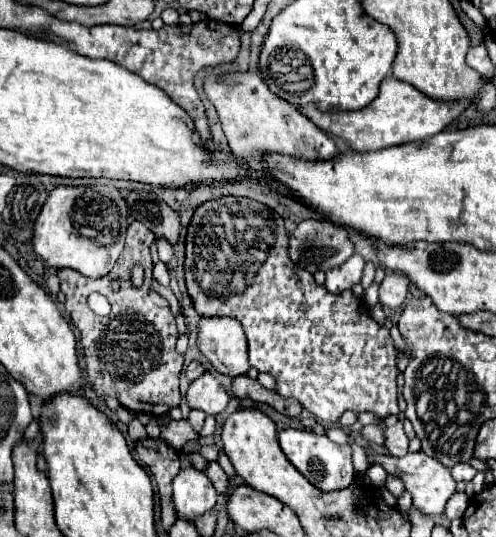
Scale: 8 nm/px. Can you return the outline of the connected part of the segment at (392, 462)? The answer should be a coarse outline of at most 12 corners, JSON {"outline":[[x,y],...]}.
{"outline":[[423,452],[375,462],[405,482],[413,506],[443,514],[455,480]]}

